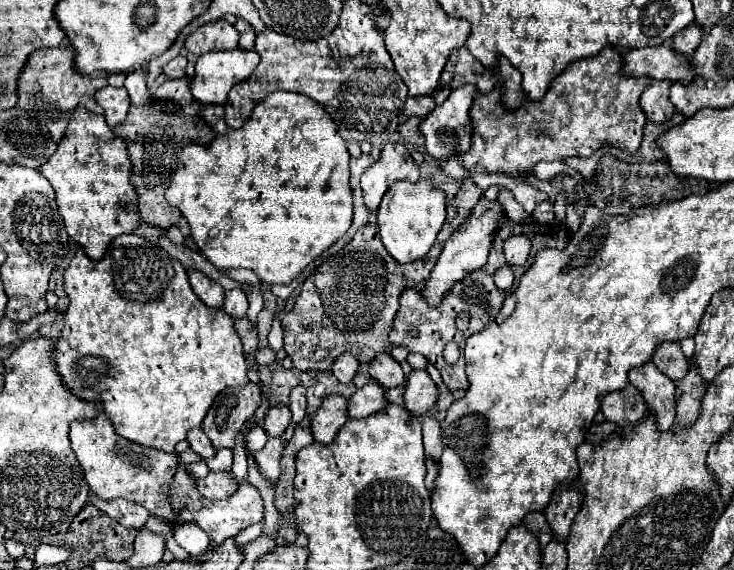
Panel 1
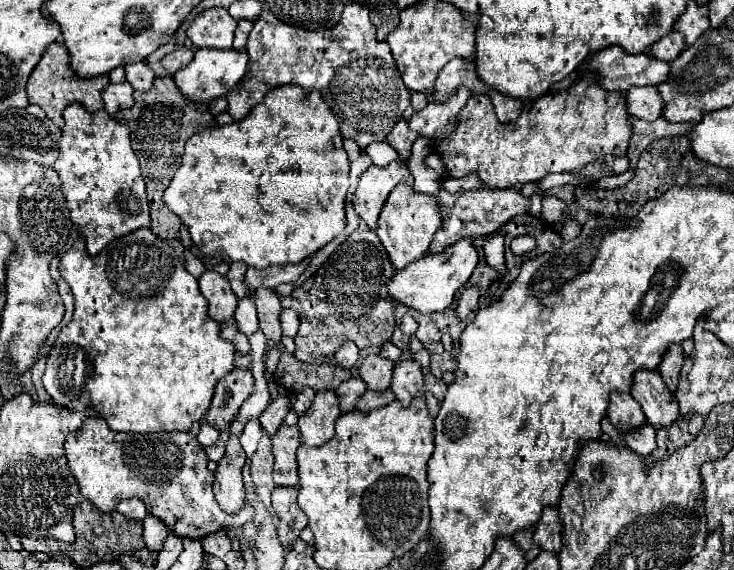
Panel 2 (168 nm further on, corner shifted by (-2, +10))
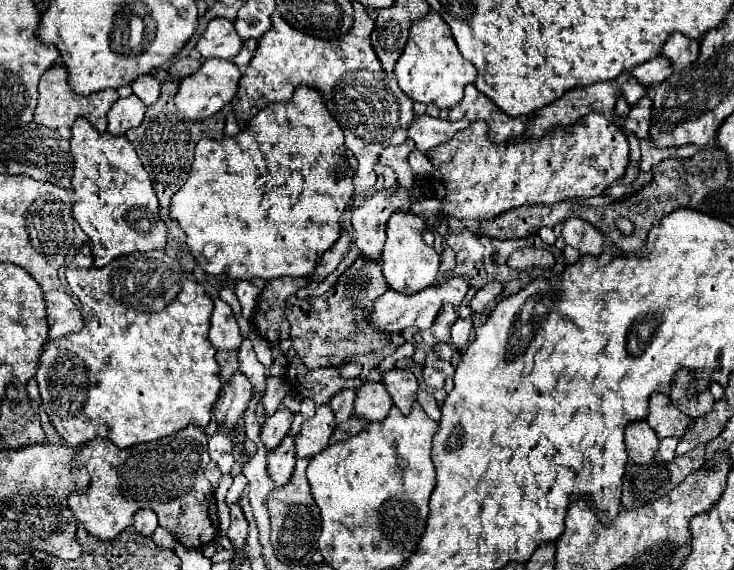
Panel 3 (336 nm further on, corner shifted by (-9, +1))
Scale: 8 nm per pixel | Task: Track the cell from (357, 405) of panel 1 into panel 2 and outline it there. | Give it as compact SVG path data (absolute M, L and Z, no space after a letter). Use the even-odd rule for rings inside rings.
M352 378L352 380L342 382L336 388L336 394L340 396L340 410L342 412L350 412L356 406L356 400L360 400L360 396L366 392L366 388L368 386L360 378Z

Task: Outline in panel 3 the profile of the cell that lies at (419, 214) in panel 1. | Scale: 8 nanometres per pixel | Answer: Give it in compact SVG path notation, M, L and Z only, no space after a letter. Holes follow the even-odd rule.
M393 213L387 223L387 239L381 253L381 271L387 285L405 295L413 295L429 287L439 271L439 255L433 247L423 243L425 221L413 213Z

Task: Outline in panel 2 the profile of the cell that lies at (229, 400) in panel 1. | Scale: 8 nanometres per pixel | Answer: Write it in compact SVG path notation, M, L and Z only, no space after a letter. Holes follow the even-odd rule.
M234 368L228 376L220 378L212 404L206 412L206 422L212 424L218 432L226 430L234 416L238 414L244 400L254 390L254 378L250 368Z

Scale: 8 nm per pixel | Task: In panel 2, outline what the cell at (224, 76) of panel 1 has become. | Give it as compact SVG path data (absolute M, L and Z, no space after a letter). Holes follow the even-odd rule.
M196 50L194 60L174 74L174 82L180 92L192 102L206 102L212 98L226 96L246 74L248 52L246 50Z

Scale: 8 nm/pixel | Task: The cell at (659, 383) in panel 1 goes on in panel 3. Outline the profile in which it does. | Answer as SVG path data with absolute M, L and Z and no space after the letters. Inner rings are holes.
M653 393L649 401L649 417L647 423L657 433L659 439L665 437L683 437L683 433L689 429L691 419L685 417L667 395Z

